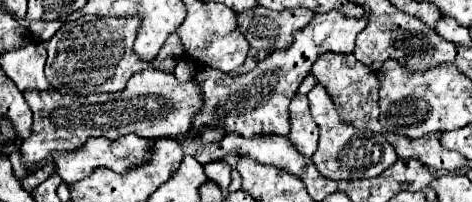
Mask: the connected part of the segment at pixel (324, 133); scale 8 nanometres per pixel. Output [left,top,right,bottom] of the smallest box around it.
[309,85,397,179]

